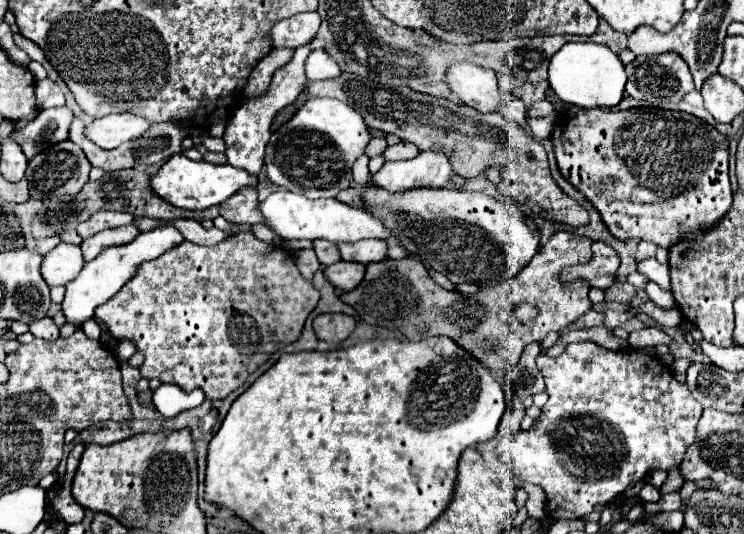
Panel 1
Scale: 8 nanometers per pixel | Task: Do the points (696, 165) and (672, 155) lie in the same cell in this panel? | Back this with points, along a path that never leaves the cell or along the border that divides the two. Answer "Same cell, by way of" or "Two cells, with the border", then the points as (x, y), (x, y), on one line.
Same cell, by way of (685, 155)

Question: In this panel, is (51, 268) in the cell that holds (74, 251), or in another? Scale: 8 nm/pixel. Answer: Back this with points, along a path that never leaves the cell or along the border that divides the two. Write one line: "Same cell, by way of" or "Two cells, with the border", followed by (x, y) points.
Same cell, by way of (62, 263)

